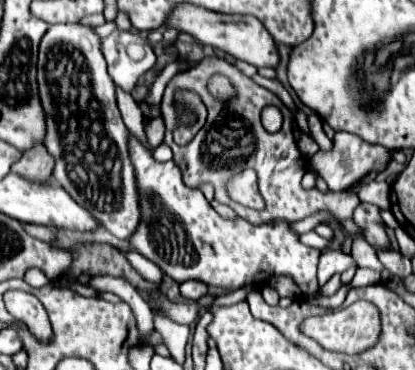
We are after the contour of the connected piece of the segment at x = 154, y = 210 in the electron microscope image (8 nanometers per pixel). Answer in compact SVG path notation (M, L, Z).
M131 133L129 135L129 157L135 167L137 177L137 191L141 193L141 225L137 227L135 237L129 239L131 247L141 253L145 259L153 261L161 267L163 273L173 277L175 281L199 279L209 283L211 287L235 291L247 283L263 283L271 275L291 275L295 283L301 287L303 295L315 297L319 291L317 283L317 263L319 263L319 249L307 247L299 243L299 237L289 229L285 221L273 221L263 225L253 225L241 217L237 219L223 219L205 199L205 195L197 189L189 189L183 179L181 171L173 161L159 163L151 157L151 151Z

